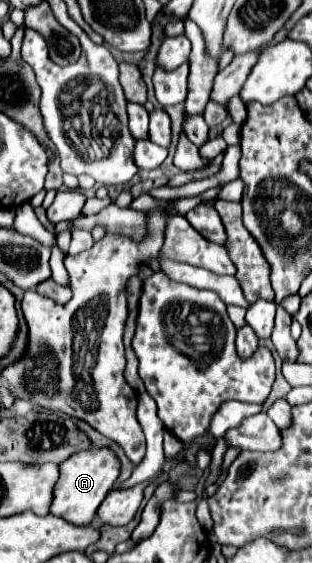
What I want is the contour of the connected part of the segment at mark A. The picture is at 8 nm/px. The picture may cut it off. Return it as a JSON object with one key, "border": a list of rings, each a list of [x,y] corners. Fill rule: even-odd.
{"border":[[[110,449],[74,453],[60,465],[60,477],[58,477],[58,485],[54,485],[54,503],[50,505],[50,513],[70,521],[72,525],[92,523],[98,505],[114,487],[118,473],[120,473],[120,461]]]}

